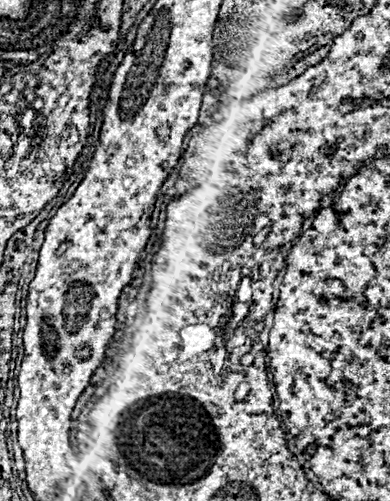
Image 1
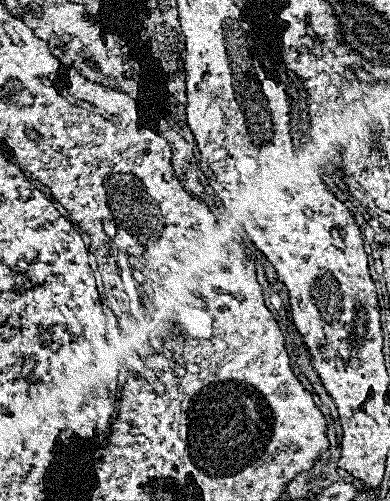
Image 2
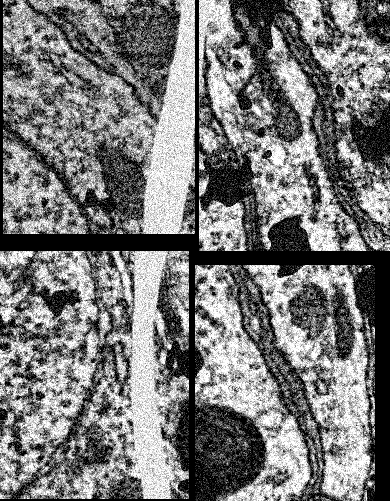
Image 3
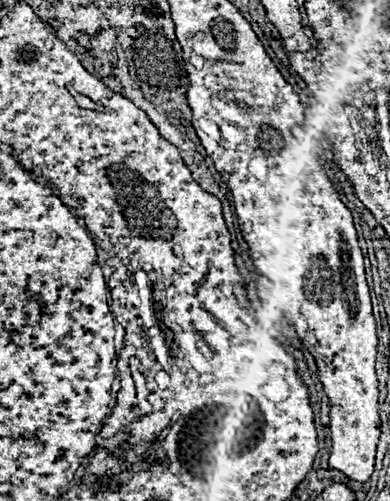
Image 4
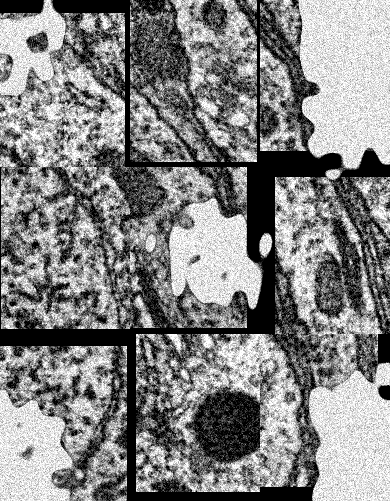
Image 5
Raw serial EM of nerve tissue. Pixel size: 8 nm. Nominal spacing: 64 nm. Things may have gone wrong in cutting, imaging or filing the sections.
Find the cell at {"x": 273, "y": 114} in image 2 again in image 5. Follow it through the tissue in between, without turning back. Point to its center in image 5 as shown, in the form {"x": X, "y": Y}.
{"x": 314, "y": 239}

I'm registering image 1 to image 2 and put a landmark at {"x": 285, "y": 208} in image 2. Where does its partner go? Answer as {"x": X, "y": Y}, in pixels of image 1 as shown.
{"x": 112, "y": 208}

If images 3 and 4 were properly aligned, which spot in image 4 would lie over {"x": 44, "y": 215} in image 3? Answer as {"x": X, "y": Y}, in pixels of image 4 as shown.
{"x": 41, "y": 240}

